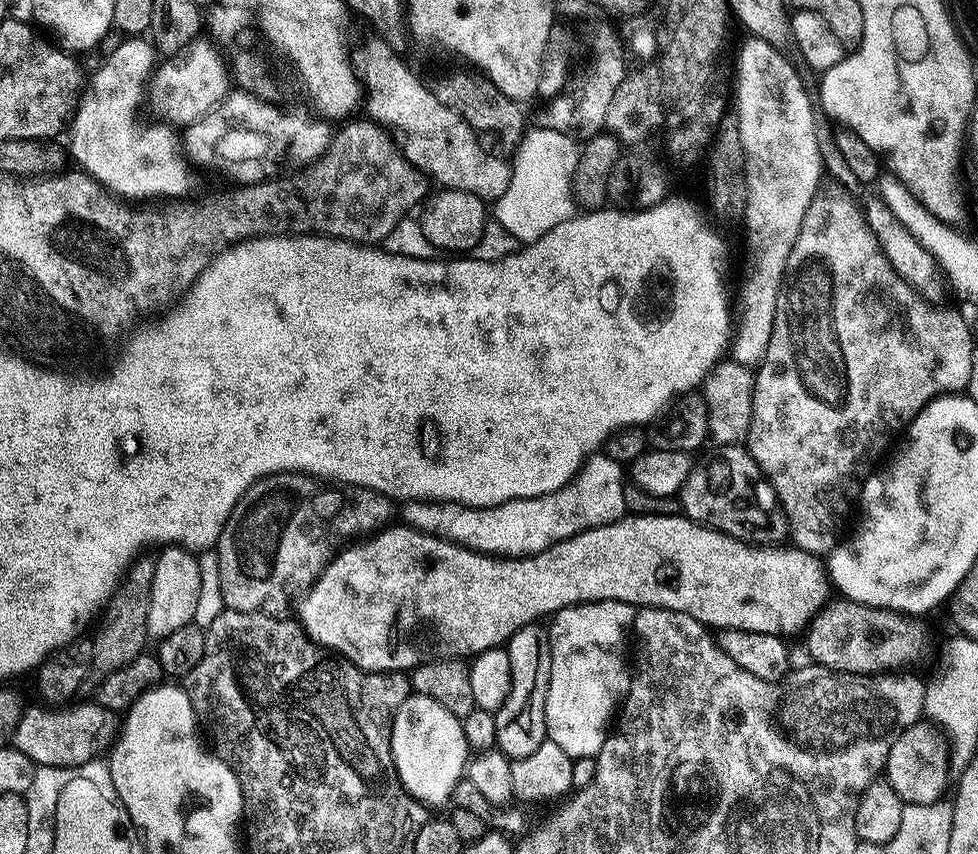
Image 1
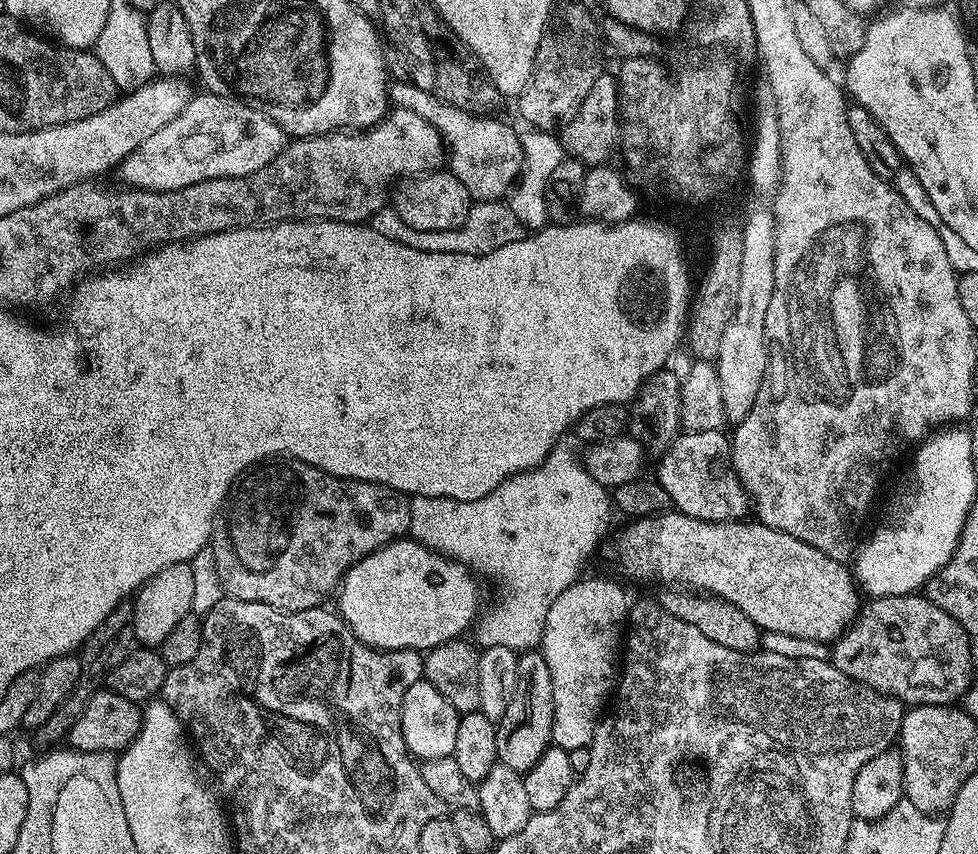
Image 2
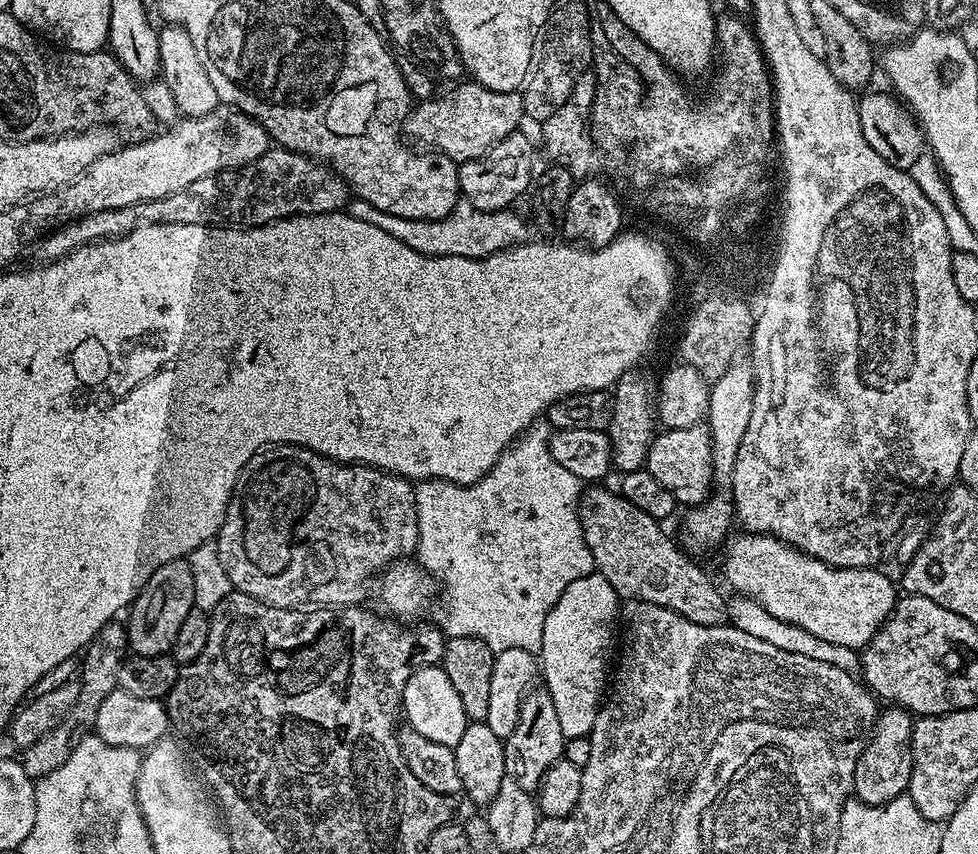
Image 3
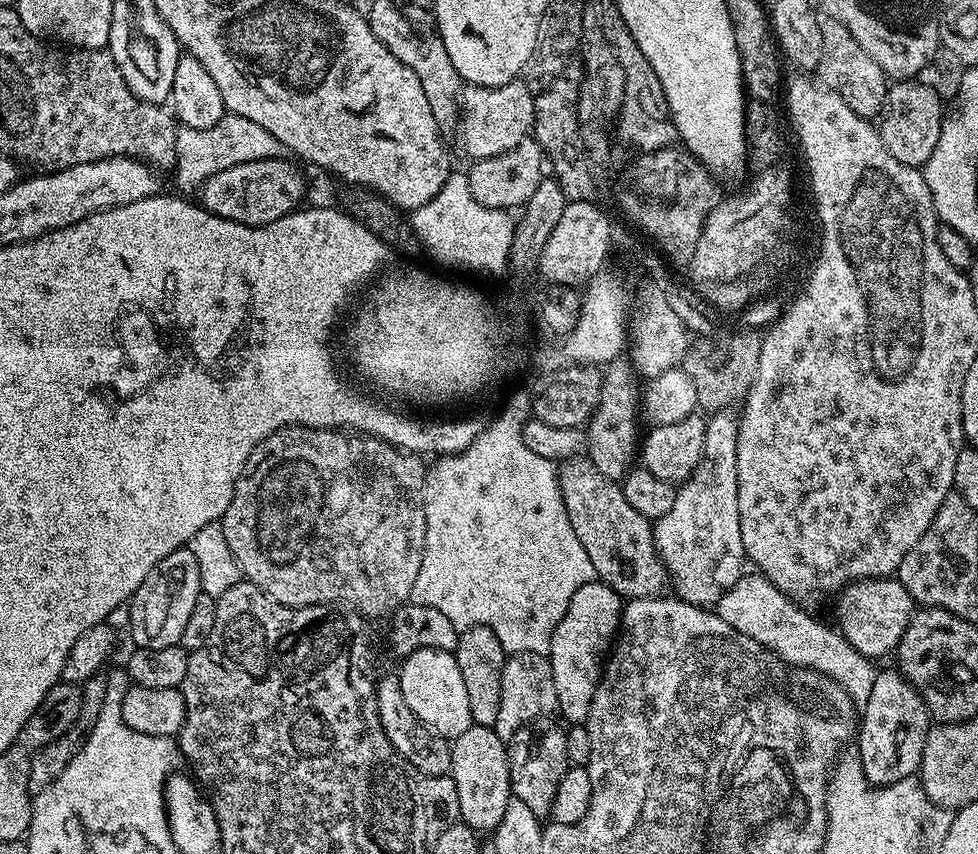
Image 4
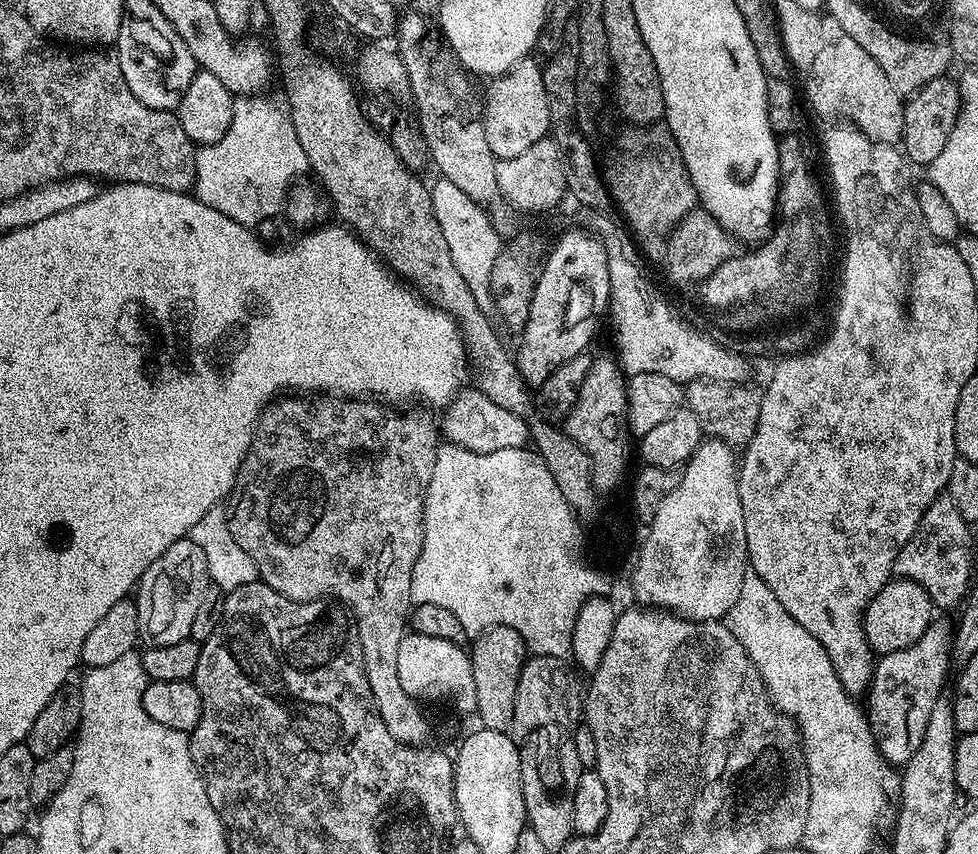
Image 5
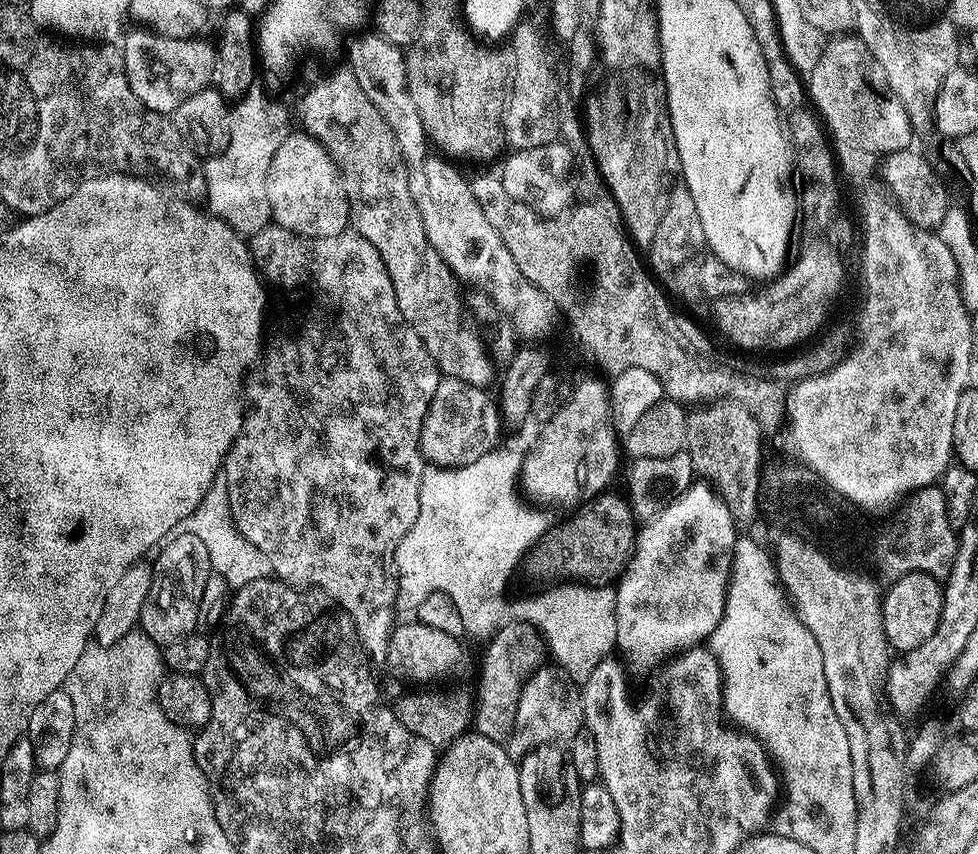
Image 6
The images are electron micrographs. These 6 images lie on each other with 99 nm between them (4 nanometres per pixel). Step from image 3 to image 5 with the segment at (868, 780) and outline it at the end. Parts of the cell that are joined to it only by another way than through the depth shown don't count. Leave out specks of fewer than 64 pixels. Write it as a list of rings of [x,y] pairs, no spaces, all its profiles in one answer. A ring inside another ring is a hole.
[[[933,619],[931,626],[914,642],[905,648],[893,652],[883,653],[875,661],[872,670],[872,685],[866,693],[866,715],[868,723],[872,725],[872,735],[876,738],[876,747],[880,755],[893,766],[903,766],[916,750],[922,745],[922,738],[926,735],[926,726],[929,725],[930,714],[933,713],[934,702],[940,692],[945,691],[944,679],[950,673],[949,656],[952,650],[954,624],[951,620]]]

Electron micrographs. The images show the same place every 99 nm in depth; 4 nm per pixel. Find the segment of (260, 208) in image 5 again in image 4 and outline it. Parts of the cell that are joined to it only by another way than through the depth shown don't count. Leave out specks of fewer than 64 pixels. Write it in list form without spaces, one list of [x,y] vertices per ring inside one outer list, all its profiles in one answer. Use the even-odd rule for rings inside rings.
[[[226,112],[222,119],[208,130],[177,125],[175,132],[176,167],[172,175],[184,194],[195,193],[218,170],[229,169],[246,161],[277,159],[284,152],[283,144],[268,130],[250,119]]]

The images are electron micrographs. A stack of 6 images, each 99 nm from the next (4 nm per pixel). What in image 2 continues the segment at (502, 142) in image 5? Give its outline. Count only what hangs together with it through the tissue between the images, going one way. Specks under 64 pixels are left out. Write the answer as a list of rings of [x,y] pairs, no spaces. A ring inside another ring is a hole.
[[[396,106],[379,124],[364,130],[364,154],[379,171],[393,178],[419,178],[426,172],[438,172],[445,167],[446,141],[431,120],[414,110]]]

